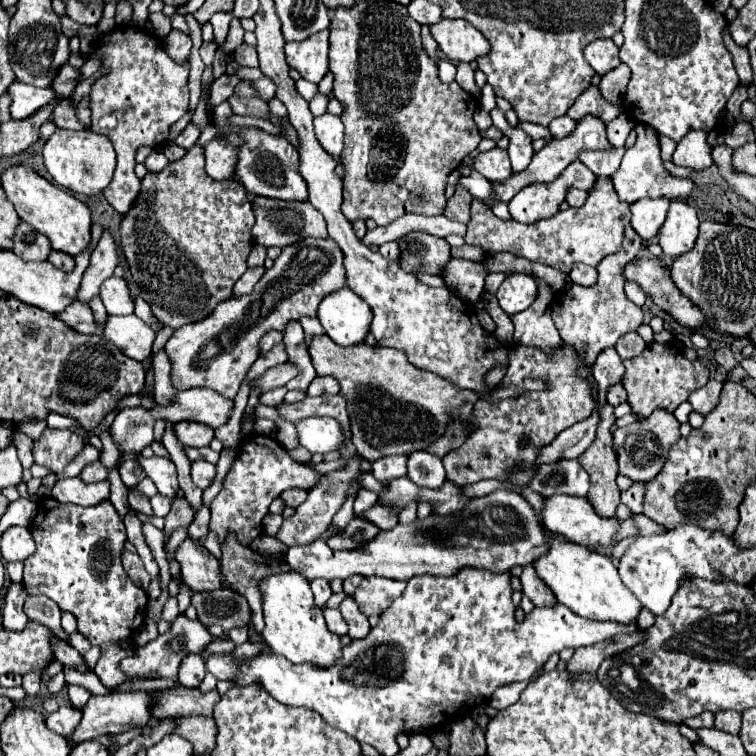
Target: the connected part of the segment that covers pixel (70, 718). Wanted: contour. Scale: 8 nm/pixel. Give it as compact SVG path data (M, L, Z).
M61 706L58 712L48 714L46 724L48 724L54 732L58 732L58 734L62 734L66 740L70 740L68 736L76 730L76 726L78 726L81 717L82 711L70 706Z

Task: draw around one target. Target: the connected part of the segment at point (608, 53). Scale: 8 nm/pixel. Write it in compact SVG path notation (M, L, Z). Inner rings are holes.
M610 38L596 40L596 42L588 44L586 50L584 50L584 56L586 56L588 64L592 66L592 70L596 74L600 74L600 76L604 76L606 72L614 70L620 64L618 46Z

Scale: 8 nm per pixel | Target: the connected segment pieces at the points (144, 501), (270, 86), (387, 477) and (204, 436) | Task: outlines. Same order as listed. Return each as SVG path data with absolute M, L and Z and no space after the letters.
M130 490L128 495L128 503L130 508L137 512L147 516L154 515L149 498L137 490Z
M260 78L260 80L254 80L254 90L258 92L256 98L264 100L264 102L270 102L274 96L276 96L276 84L270 80L270 78Z
M386 456L372 464L372 474L380 484L406 476L406 456Z
M178 422L176 436L184 446L202 448L202 446L208 446L212 442L214 430L204 426L204 424L196 424L196 422Z

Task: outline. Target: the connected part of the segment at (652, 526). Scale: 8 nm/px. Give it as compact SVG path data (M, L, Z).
M644 514L634 516L634 520L636 520L636 524L640 524L640 534L642 534L642 536L650 536L650 534L654 534L654 532L664 532L664 530L666 530L666 528L662 528L662 526L658 526L656 522L652 522L650 518L646 518Z

